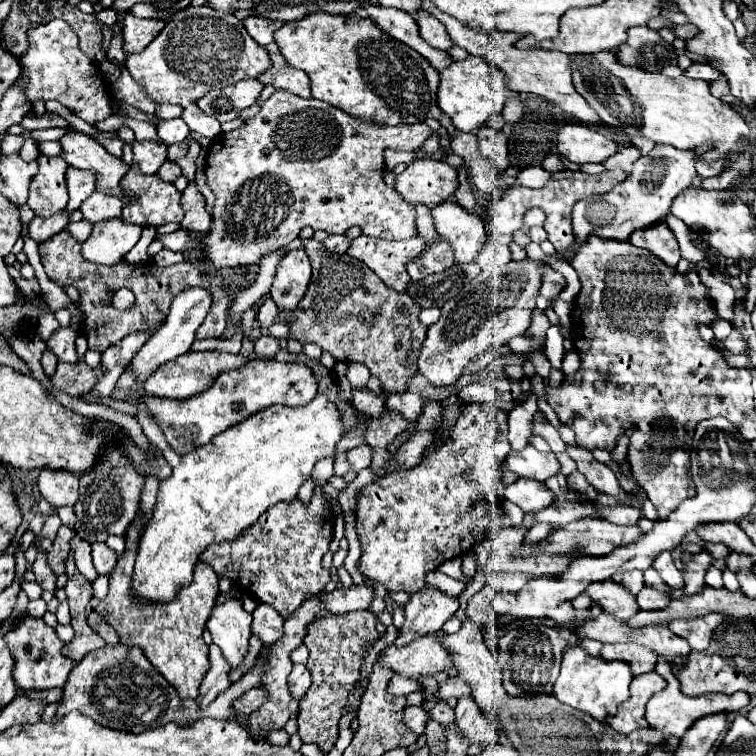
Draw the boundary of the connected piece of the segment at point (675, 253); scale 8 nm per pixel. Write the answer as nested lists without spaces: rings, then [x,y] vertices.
[[[654,223],[646,229],[634,231],[634,235],[630,235],[630,243],[636,247],[646,247],[670,267],[676,267],[676,263],[680,261],[678,241],[666,223]]]

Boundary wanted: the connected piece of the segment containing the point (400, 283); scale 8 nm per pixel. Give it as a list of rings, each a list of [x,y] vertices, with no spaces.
[[[420,233],[406,241],[388,241],[360,235],[352,241],[348,253],[356,259],[362,259],[394,291],[406,291],[410,277],[404,263],[410,257],[418,257],[424,247],[426,241],[420,237]]]

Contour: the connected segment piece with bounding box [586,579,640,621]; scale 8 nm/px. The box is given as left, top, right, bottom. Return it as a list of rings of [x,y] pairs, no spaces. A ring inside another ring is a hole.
[[[612,579],[592,583],[586,589],[586,593],[592,597],[592,601],[598,601],[602,605],[602,609],[612,613],[616,619],[628,621],[640,611],[636,597],[630,595],[630,591],[626,591],[626,587],[614,583]]]

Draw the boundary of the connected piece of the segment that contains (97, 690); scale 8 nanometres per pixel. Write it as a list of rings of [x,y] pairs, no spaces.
[[[124,643],[104,645],[102,649],[86,655],[70,671],[70,677],[64,685],[62,701],[58,703],[58,715],[66,715],[78,709],[82,715],[94,719],[104,727],[118,729],[118,731],[134,731],[134,733],[144,733],[146,729],[154,729],[170,721],[188,725],[205,717],[234,719],[240,725],[244,725],[246,715],[234,713],[232,701],[234,697],[240,697],[242,693],[246,693],[248,689],[260,683],[266,669],[266,659],[268,659],[268,647],[262,647],[254,667],[246,675],[242,675],[240,681],[232,683],[222,695],[218,695],[218,699],[214,699],[208,707],[202,709],[198,707],[195,699],[180,699],[178,691],[164,679],[162,673],[156,671],[156,667],[144,657],[140,647],[136,645],[128,647]]]

